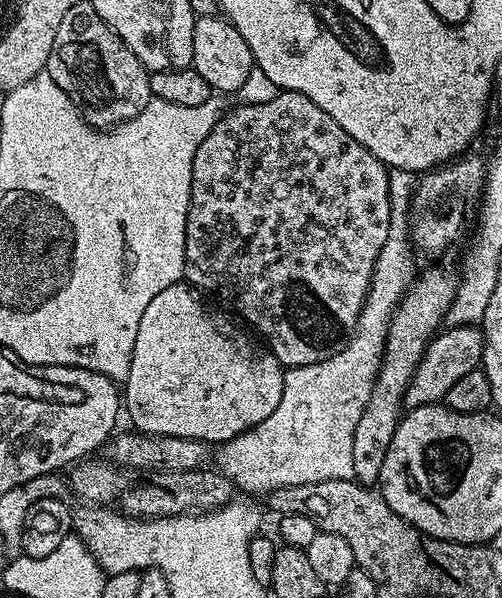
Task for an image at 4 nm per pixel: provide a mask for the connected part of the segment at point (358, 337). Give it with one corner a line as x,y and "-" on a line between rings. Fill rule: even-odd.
389,170
389,204
392,207
389,216
389,235
387,242
383,244
383,252
379,252
379,260
373,269
373,279
349,343
338,354
331,355
327,360
319,360
319,364
288,367
283,380
283,396
279,400
279,405
275,407
275,412
271,412
267,420
255,424
249,430
244,430
230,442
222,442
216,447
216,469
224,478
229,478
234,487
240,491
243,489
249,494
265,496
270,490
287,488
295,484
315,484
319,480
353,478
351,443
355,440
355,424
359,424
359,416
363,416
363,408
367,408
367,399
371,396
371,388
377,379
393,310
400,304
401,298
415,277
415,269
413,270
415,254
411,249
407,229
409,199
413,196
414,185
415,178
410,171

